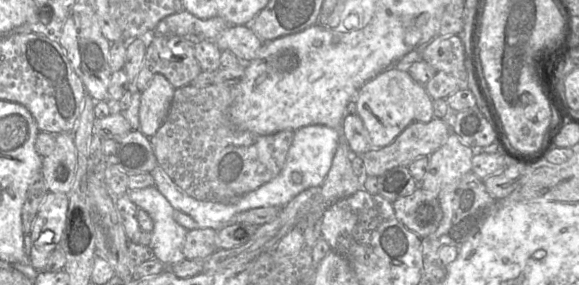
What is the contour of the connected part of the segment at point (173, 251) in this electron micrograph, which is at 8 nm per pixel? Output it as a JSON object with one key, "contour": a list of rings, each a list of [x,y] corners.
{"contour":[[[155,186],[128,189],[126,194],[138,208],[147,211],[154,222],[149,247],[153,249],[155,258],[167,266],[185,260],[182,247],[188,231],[175,221],[175,208],[169,201]]]}

